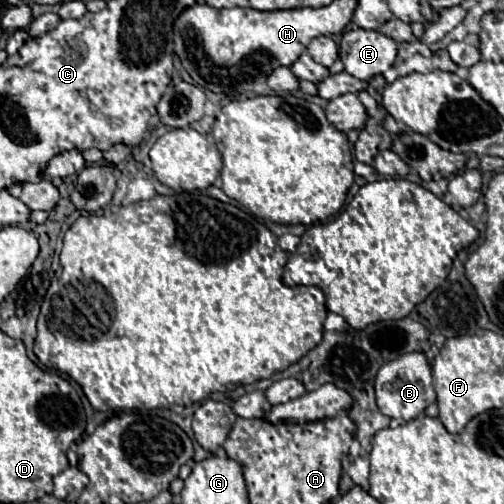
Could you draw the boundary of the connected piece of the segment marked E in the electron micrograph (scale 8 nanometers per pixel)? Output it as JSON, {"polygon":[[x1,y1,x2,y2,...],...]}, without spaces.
{"polygon":[[348,29,340,41,344,71,356,79,372,79,384,73,396,59,398,43,380,31]]}

